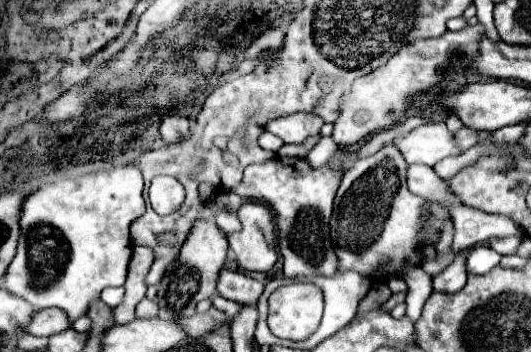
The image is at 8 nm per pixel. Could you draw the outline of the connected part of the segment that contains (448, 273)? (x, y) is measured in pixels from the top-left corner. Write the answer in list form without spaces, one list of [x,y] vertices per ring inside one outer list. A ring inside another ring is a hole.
[[[458,254],[456,260],[448,266],[448,270],[440,272],[438,276],[432,278],[432,284],[434,284],[434,290],[440,290],[440,292],[458,292],[464,284],[466,284],[466,262],[464,262],[464,256]]]

